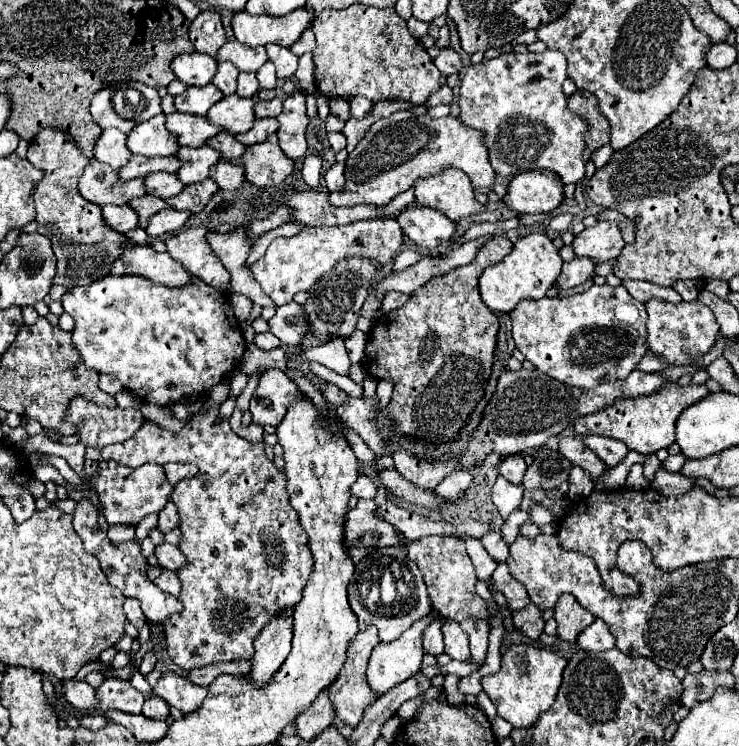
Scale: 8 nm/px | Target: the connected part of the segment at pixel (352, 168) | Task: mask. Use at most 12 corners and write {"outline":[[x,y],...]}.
{"outline":[[401,110],[347,156],[333,206],[383,206],[419,178],[495,172],[481,132]]}

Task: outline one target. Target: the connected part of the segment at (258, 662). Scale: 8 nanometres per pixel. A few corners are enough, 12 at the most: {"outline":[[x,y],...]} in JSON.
{"outline":[[293,616],[273,618],[251,658],[255,684],[267,682],[291,652]]}

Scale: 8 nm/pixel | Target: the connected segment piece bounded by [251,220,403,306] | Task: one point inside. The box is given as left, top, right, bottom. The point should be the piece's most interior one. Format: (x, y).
(290, 265)

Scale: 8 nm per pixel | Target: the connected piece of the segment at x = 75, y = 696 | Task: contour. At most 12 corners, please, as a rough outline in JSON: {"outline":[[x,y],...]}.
{"outline":[[77,680],[63,682],[67,702],[79,712],[99,704],[95,688]]}

